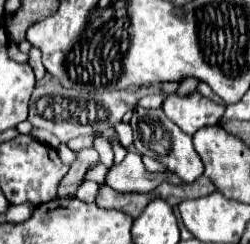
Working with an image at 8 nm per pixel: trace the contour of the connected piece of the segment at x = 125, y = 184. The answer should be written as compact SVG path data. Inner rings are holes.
M129 151L123 163L113 165L105 179L109 187L127 193L149 193L163 181L167 181L165 173L149 173L141 163L141 155L135 151Z

